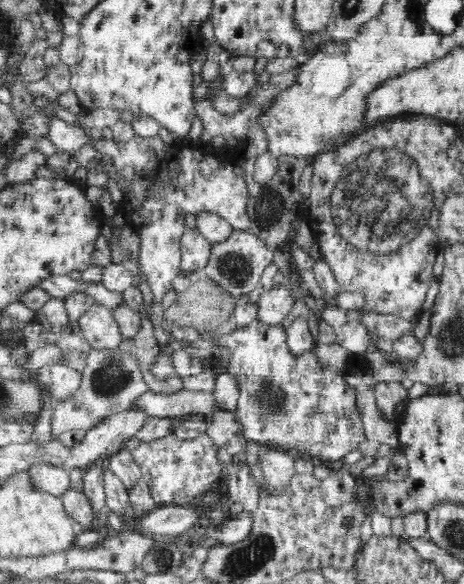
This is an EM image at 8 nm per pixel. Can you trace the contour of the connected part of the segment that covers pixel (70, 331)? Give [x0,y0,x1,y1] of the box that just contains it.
[55,315,91,373]

